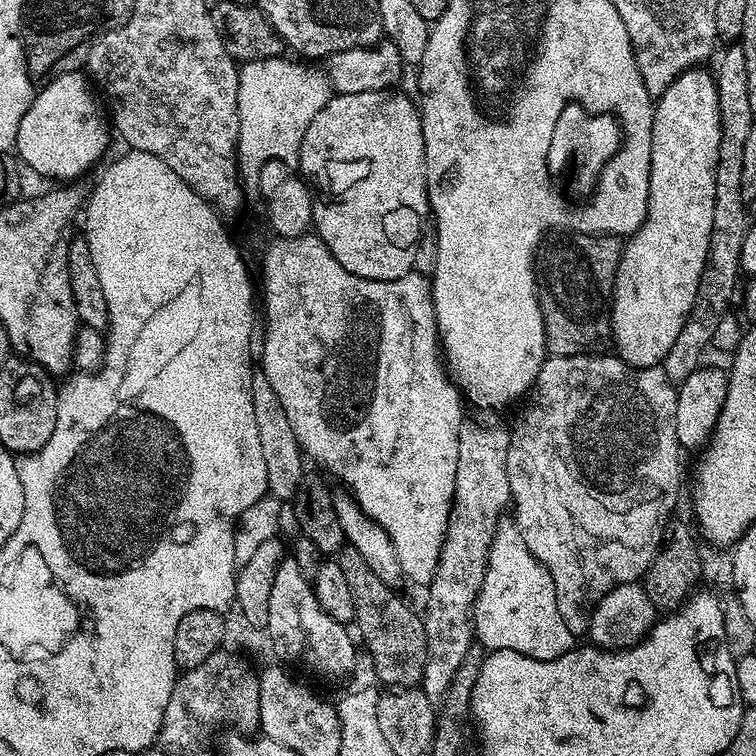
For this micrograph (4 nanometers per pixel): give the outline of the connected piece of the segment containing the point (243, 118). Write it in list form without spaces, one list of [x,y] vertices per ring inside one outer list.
[[[257,58],[248,63],[241,63],[240,81],[238,82],[238,122],[241,137],[256,136],[256,144],[247,144],[242,138],[236,144],[236,163],[238,172],[245,181],[254,182],[262,170],[262,166],[271,160],[280,160],[283,164],[296,166],[300,163],[300,147],[302,138],[306,134],[306,126],[314,122],[318,110],[326,106],[326,102],[333,96],[332,84],[327,75],[319,67],[307,68],[307,63],[291,64],[285,58]]]

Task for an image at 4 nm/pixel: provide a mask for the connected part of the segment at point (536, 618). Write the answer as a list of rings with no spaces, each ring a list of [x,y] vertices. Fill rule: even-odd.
[[[501,519],[496,527],[492,545],[488,551],[488,569],[482,578],[482,586],[472,603],[472,627],[474,636],[488,650],[512,650],[530,658],[553,660],[571,652],[574,647],[574,633],[562,622],[558,614],[558,598],[554,594],[554,580],[544,566],[530,554],[522,534],[511,519]]]

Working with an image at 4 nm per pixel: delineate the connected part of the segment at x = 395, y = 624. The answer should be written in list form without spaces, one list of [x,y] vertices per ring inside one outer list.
[[[344,546],[340,548],[338,552],[338,563],[342,566],[342,574],[346,574],[346,583],[350,586],[350,595],[354,598],[354,614],[356,615],[356,619],[354,621],[355,631],[358,633],[360,631],[359,639],[362,641],[364,639],[364,644],[368,647],[368,656],[372,659],[372,664],[376,667],[376,676],[381,680],[382,683],[388,684],[384,686],[395,686],[396,688],[411,688],[413,686],[419,685],[421,681],[424,679],[424,667],[426,666],[426,658],[428,655],[426,654],[426,630],[424,629],[423,619],[419,615],[416,616],[411,612],[410,609],[407,608],[406,605],[403,604],[402,601],[399,600],[398,597],[395,596],[393,589],[386,582],[382,582],[382,578],[378,578],[378,574],[374,574],[374,570],[370,570],[370,566],[366,566],[366,558],[362,558],[362,554],[358,554],[358,550],[351,546]]]

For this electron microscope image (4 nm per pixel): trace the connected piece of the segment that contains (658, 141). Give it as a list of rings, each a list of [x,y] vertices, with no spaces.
[[[700,66],[688,68],[654,104],[648,213],[640,229],[627,237],[623,245],[616,271],[616,289],[612,292],[611,343],[615,355],[636,368],[654,368],[664,361],[670,346],[674,346],[678,334],[682,334],[682,326],[692,315],[698,282],[702,278],[704,263],[708,261],[722,126],[716,82],[713,73],[704,70]]]

